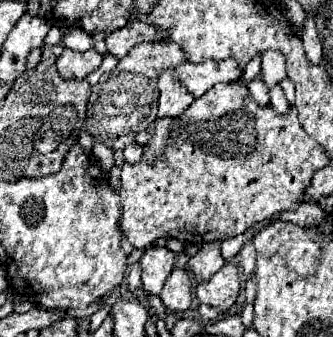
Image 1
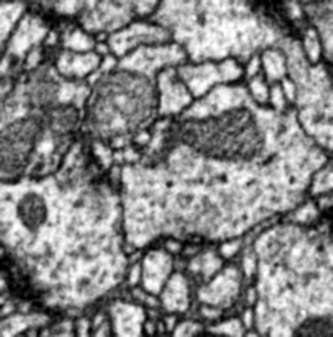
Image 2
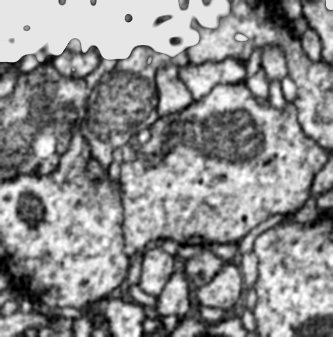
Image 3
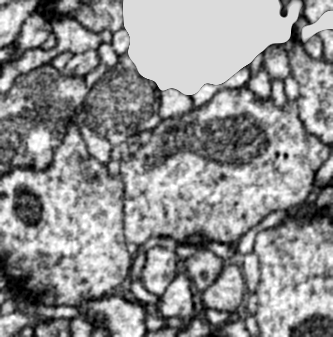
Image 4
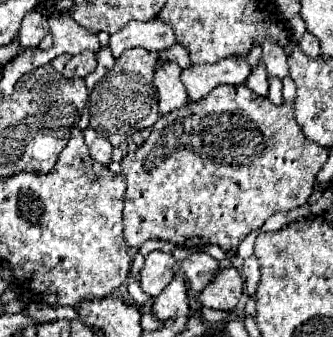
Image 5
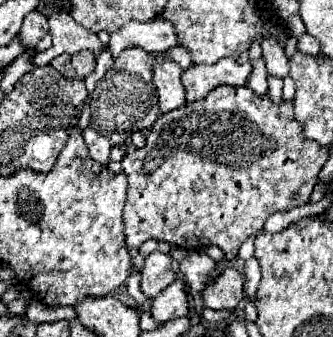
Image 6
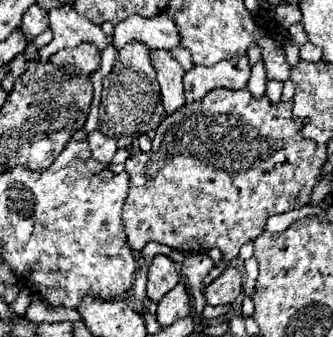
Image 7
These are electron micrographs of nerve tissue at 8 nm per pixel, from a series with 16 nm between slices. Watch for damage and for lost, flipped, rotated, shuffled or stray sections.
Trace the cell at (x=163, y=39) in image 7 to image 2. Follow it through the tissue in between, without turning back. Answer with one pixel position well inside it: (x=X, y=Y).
(x=122, y=42)

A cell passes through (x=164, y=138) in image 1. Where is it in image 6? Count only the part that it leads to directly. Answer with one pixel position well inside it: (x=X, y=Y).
(x=211, y=173)

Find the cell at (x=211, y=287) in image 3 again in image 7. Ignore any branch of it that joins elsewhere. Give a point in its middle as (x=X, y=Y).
(x=224, y=290)

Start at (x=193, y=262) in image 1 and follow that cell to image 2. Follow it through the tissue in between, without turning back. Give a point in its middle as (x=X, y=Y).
(x=206, y=263)

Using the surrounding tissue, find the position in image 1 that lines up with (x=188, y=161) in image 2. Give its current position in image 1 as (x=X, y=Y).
(x=188, y=161)

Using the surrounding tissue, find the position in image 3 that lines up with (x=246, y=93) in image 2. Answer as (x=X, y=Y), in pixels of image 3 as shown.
(x=246, y=93)

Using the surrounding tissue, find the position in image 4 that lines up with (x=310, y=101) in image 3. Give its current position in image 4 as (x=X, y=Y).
(x=313, y=99)

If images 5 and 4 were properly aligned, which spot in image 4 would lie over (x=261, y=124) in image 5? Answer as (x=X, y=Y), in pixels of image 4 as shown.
(x=264, y=124)

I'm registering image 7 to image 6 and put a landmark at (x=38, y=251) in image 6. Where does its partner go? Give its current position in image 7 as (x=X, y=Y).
(x=33, y=247)

